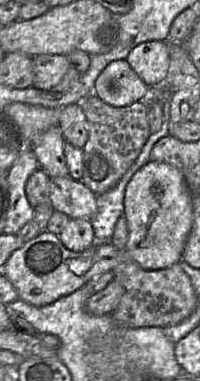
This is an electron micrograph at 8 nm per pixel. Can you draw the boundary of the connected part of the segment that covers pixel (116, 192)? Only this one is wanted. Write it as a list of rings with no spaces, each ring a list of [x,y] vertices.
[[[170,99],[162,102],[161,130],[149,136],[140,154],[121,179],[111,189],[96,196],[97,211],[89,220],[94,230],[94,243],[98,245],[111,243],[116,222],[124,212],[124,195],[128,182],[137,170],[150,161],[153,146],[164,136],[169,135],[170,103]]]

